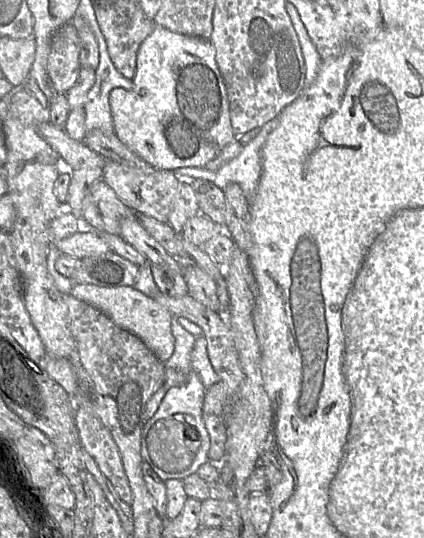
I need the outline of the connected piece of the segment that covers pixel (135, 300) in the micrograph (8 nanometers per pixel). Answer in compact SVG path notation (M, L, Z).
M74 284L71 294L100 310L118 327L139 337L162 363L172 356L175 346L171 329L172 314L154 298L148 297L133 286L105 287L94 284Z

